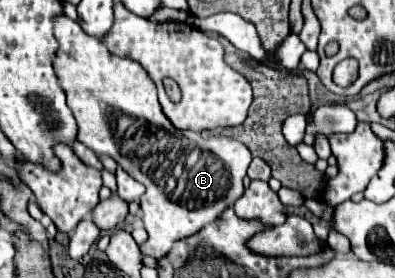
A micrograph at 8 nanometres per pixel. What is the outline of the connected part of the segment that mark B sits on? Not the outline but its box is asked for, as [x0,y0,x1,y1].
[54,16,252,258]

